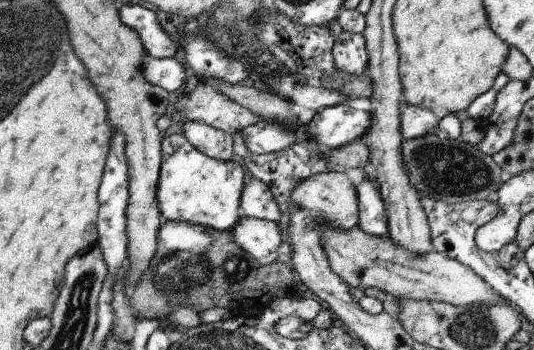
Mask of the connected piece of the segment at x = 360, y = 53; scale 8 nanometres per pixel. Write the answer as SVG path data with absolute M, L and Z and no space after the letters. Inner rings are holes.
M343 30L334 39L332 55L337 69L357 76L366 73L369 57L363 34Z

